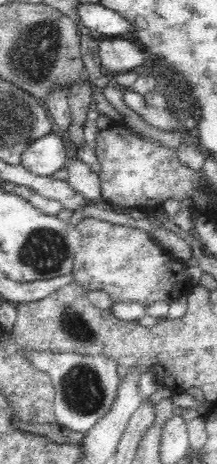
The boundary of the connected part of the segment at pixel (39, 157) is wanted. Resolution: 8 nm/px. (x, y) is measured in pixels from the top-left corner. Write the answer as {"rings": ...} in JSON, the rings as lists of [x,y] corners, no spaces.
{"rings":[[[53,131],[26,146],[21,151],[19,164],[34,175],[50,177],[56,171],[65,168],[66,148],[63,139]]]}

